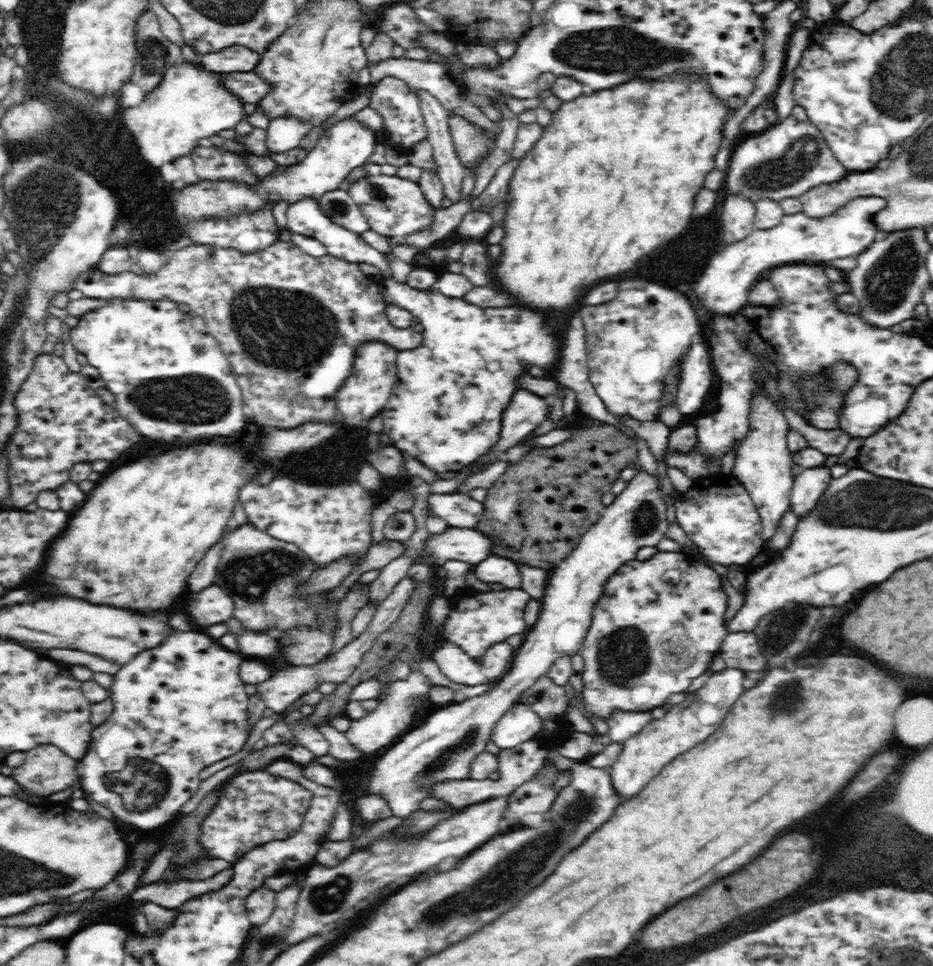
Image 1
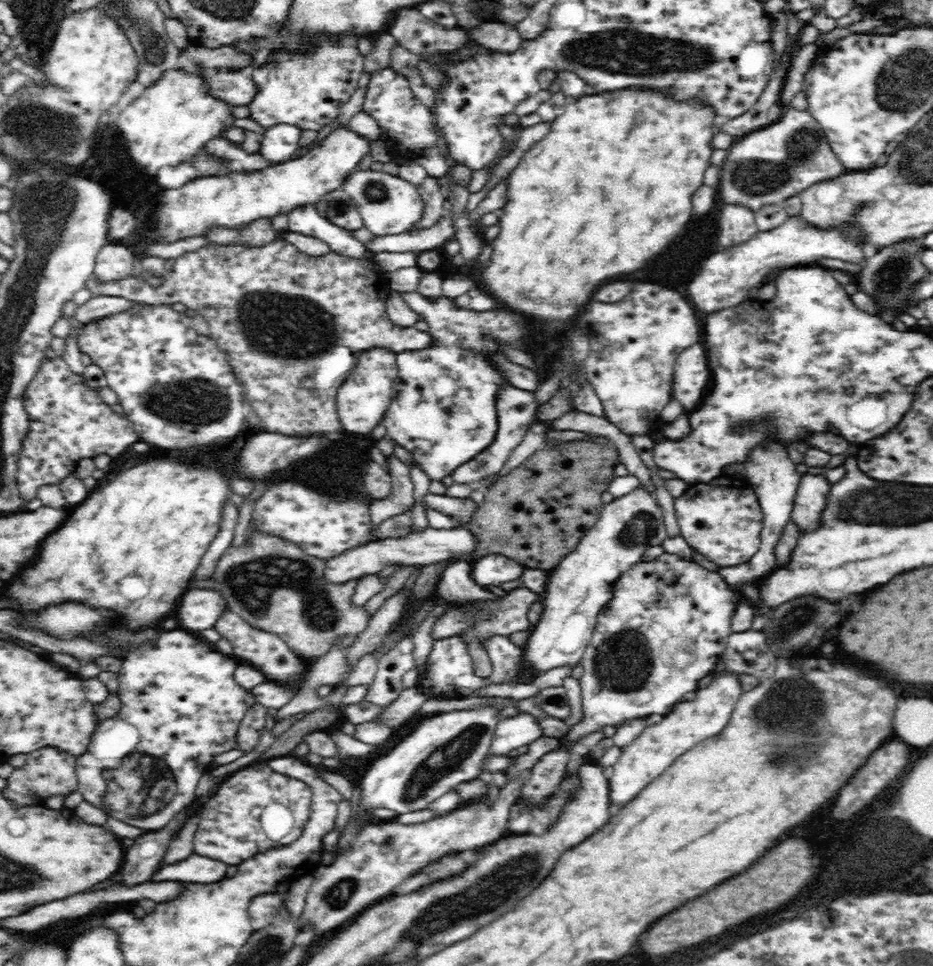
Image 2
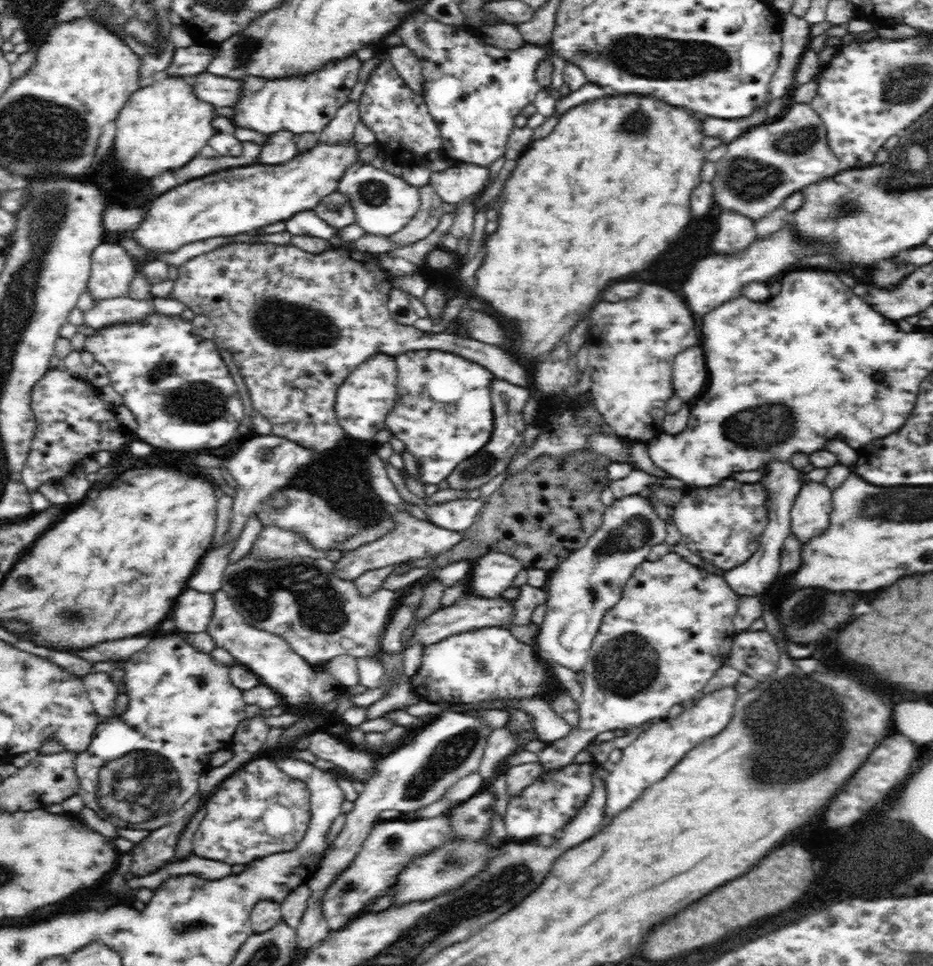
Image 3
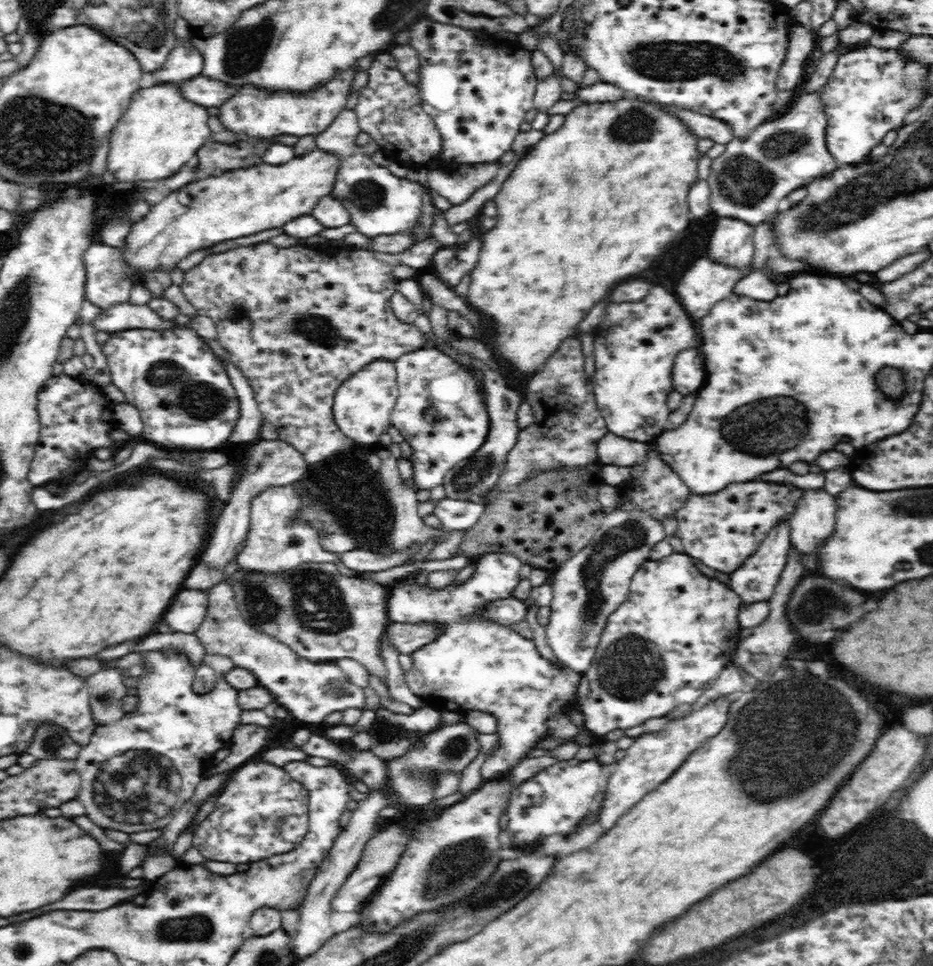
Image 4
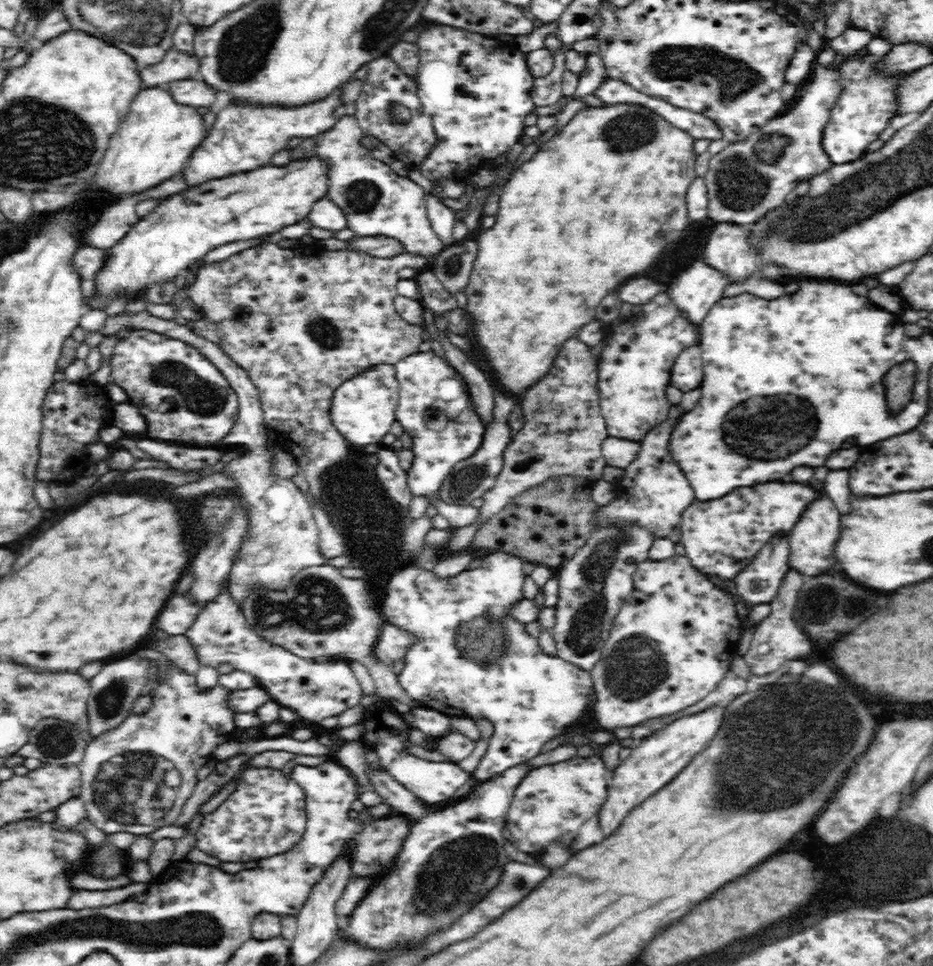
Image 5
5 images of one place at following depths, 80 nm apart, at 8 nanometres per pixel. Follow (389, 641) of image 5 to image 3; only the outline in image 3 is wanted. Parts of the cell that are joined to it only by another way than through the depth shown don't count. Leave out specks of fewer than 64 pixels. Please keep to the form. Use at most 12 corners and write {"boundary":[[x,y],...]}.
{"boundary":[[465,594],[422,619],[411,636],[435,644],[484,626],[506,626],[512,600]]}

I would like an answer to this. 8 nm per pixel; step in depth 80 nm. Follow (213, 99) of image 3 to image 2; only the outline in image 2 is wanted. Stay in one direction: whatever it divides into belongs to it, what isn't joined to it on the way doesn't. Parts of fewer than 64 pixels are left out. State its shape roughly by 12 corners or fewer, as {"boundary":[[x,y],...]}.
{"boundary":[[238,71],[204,73],[216,98],[246,106],[258,92]]}

